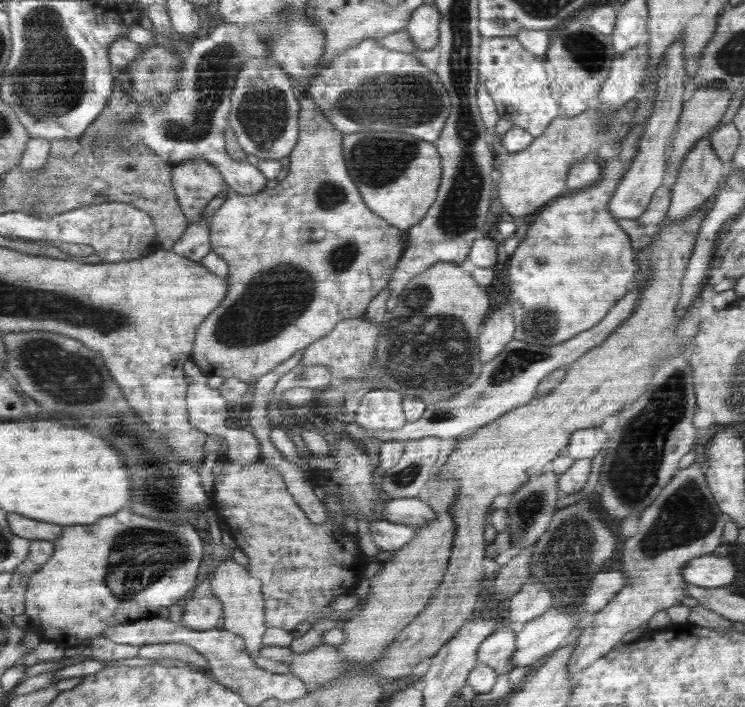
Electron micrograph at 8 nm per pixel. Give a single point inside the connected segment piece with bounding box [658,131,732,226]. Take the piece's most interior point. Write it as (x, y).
(698, 178)

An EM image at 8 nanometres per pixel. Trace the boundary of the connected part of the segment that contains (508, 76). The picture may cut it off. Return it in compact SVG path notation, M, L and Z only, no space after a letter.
M515 36L484 38L481 41L480 85L493 97L502 118L512 121L513 127L529 131L534 138L542 135L558 116L556 110L560 108L552 98L542 58L525 50Z

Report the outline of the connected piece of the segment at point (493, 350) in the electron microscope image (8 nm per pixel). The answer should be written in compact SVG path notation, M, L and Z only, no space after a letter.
M502 308L490 314L482 331L482 358L490 362L505 349L510 340L516 338L517 325L510 308Z

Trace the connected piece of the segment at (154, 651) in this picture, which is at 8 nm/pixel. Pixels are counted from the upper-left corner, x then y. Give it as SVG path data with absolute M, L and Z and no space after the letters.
M166 642L158 644L144 644L139 646L140 658L177 658L185 661L191 668L206 667L209 665L206 657L196 652L189 644L182 642Z

